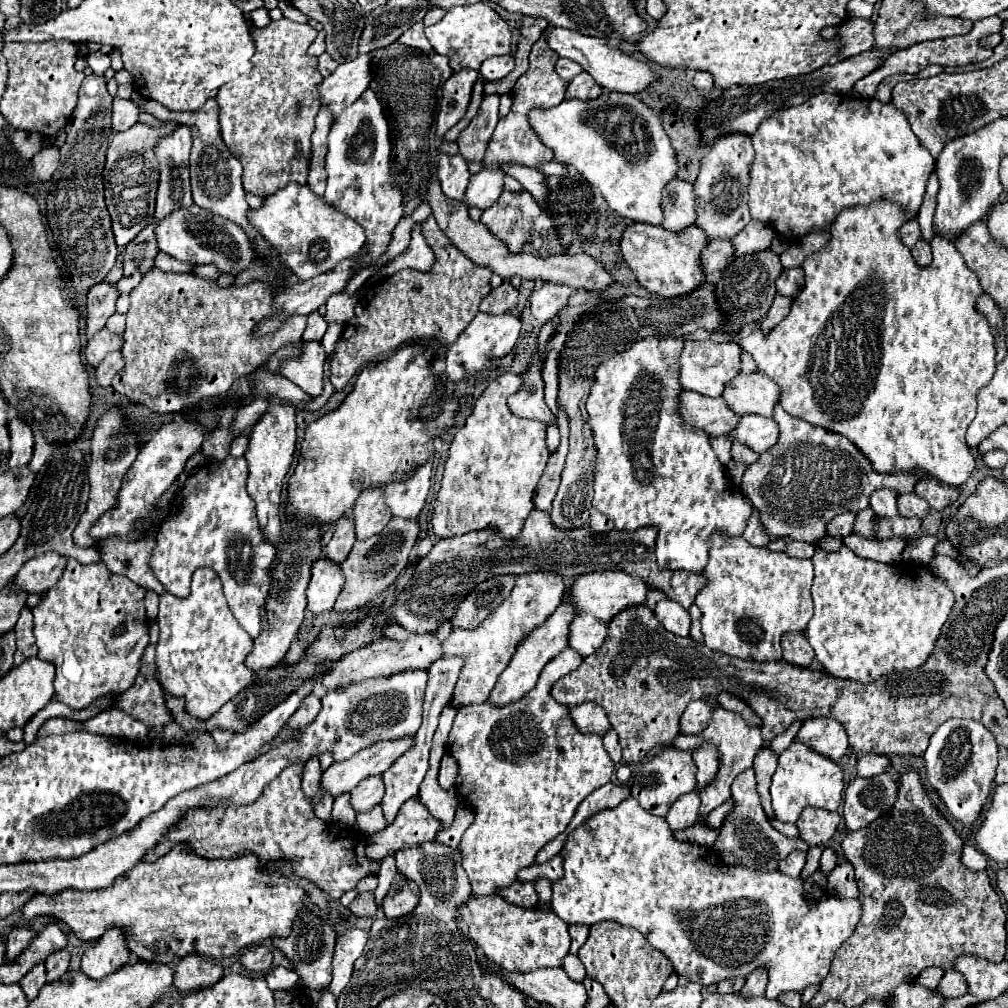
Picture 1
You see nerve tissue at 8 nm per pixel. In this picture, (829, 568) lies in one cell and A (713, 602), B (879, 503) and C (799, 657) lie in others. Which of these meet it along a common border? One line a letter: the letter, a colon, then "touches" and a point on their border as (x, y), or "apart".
A: touches (811, 594)
B: apart
C: touches (810, 645)

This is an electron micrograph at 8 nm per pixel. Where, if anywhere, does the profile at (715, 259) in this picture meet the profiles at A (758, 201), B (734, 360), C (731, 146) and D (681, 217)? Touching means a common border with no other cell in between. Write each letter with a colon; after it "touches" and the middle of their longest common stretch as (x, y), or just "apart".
A: apart
B: apart
C: touches (720, 238)
D: apart

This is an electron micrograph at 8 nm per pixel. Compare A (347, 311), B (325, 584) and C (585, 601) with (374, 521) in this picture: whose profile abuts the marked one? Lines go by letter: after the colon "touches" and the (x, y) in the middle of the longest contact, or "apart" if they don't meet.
A: apart
B: apart
C: apart

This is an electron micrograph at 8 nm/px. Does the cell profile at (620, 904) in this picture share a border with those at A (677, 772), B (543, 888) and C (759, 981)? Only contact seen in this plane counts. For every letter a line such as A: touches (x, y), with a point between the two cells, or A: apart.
A: touches (645, 808)
B: touches (551, 897)
C: touches (765, 973)

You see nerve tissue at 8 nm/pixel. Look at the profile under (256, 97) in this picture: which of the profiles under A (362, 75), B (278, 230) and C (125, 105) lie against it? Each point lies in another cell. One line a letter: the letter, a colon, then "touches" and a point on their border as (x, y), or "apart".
A: touches (319, 91)
B: touches (285, 186)
C: apart

